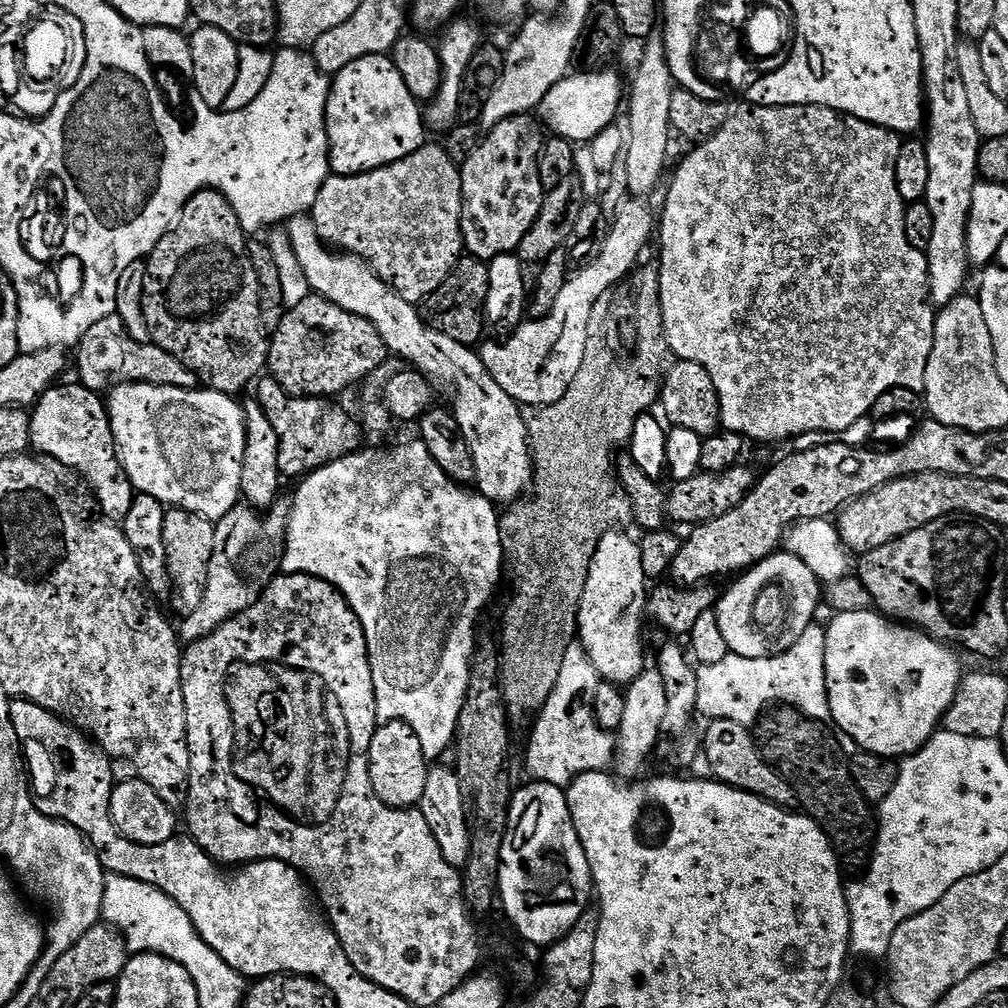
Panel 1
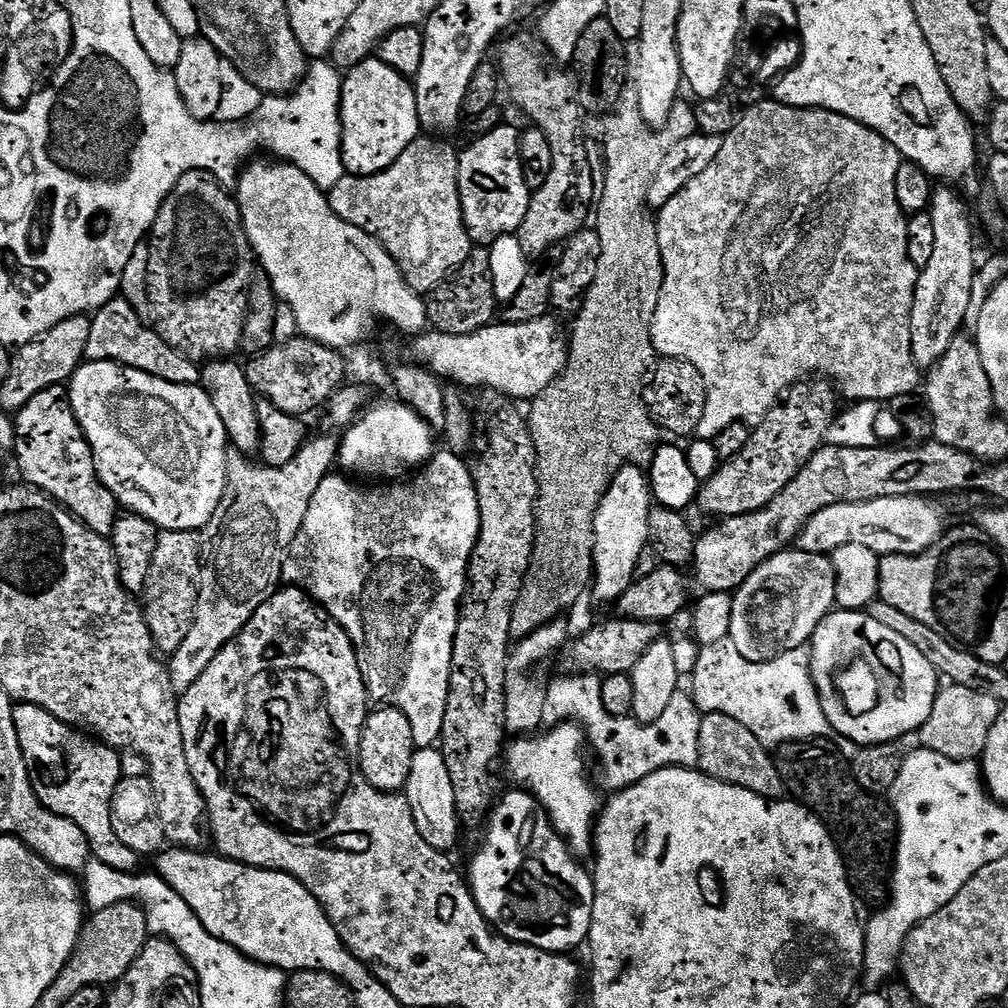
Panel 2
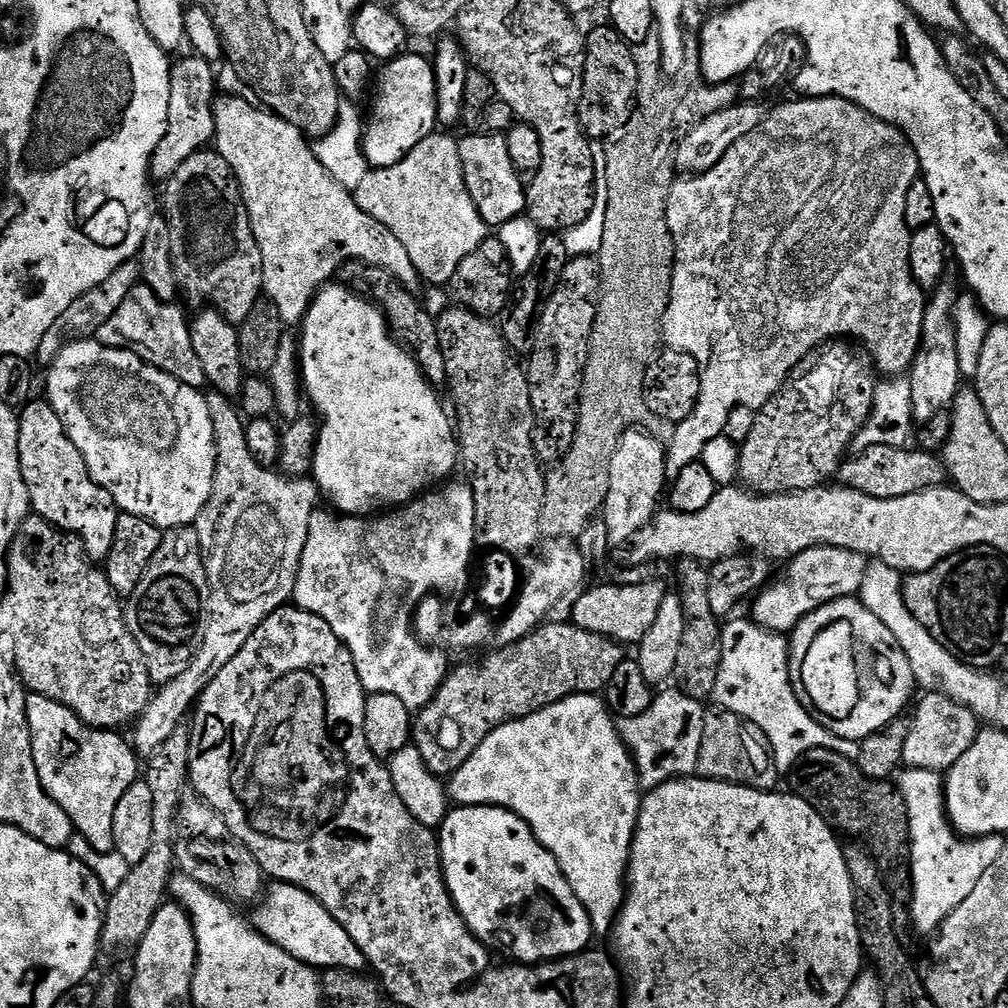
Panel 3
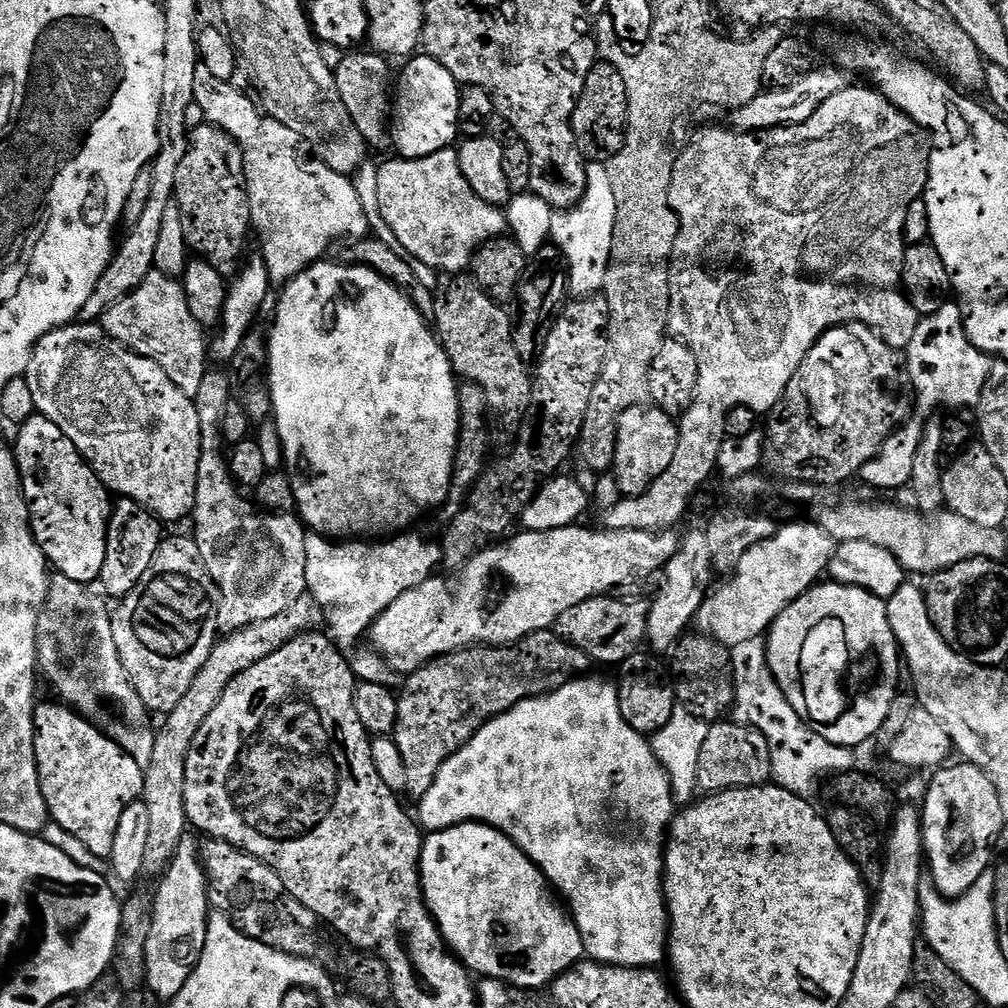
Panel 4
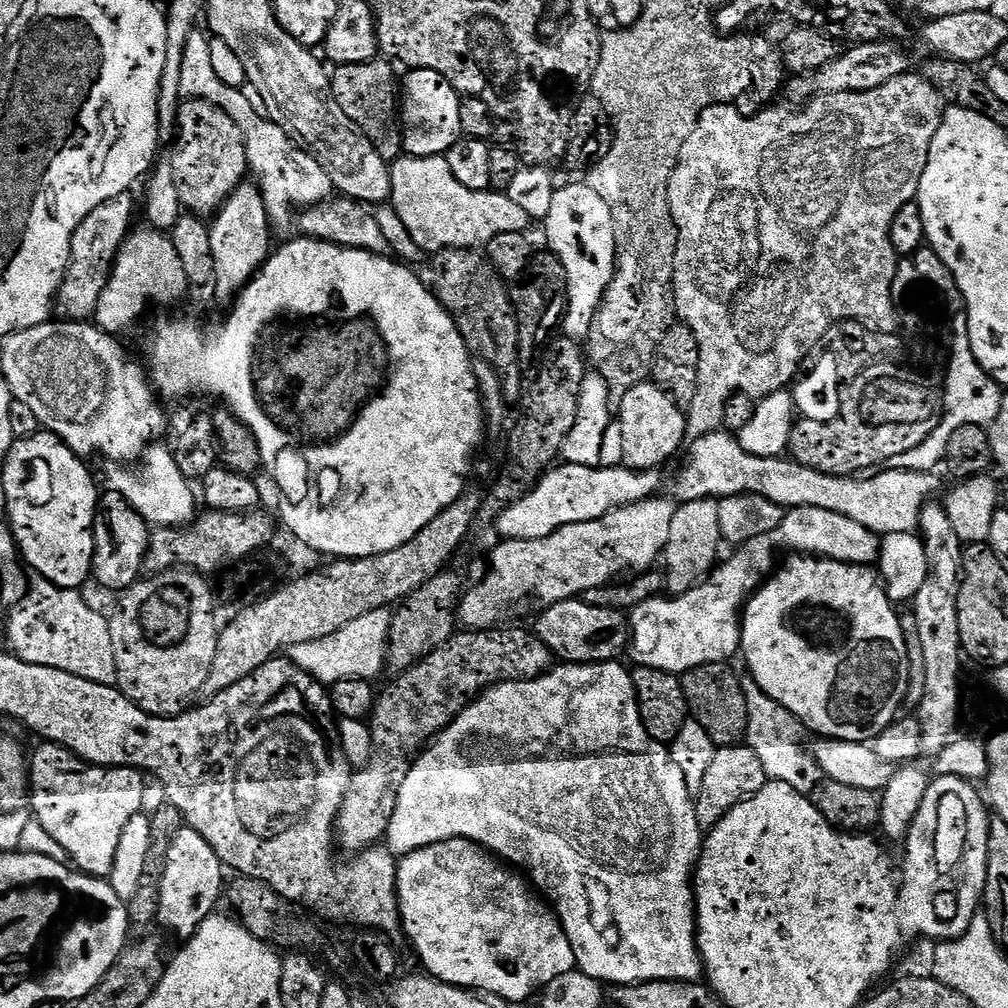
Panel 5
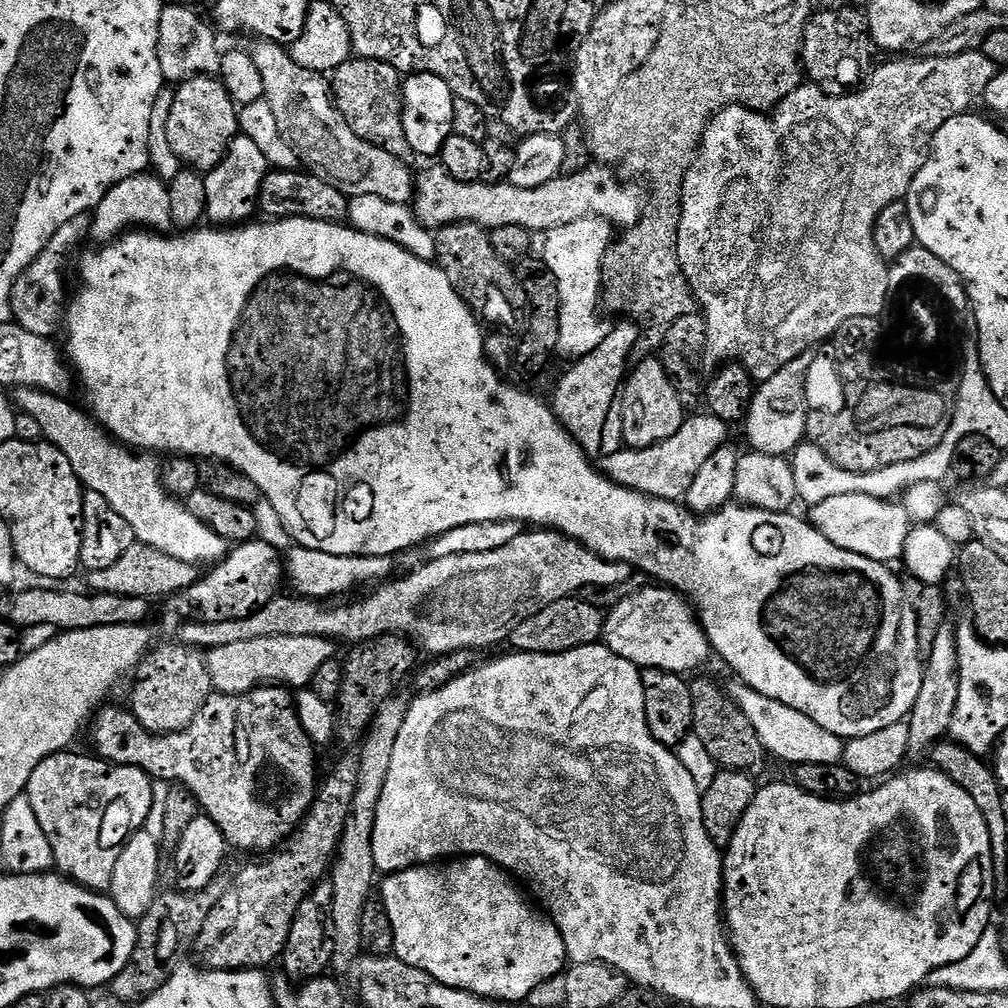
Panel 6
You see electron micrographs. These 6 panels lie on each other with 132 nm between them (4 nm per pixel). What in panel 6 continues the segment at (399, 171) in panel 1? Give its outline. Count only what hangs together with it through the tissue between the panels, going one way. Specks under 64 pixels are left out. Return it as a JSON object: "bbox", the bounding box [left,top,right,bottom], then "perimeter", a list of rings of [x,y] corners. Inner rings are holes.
{"bbox":[414,166,646,234],"perimeter":[[[433,166],[424,173],[417,175],[414,180],[414,211],[417,219],[429,230],[444,228],[448,224],[474,223],[491,230],[498,226],[522,226],[529,228],[533,234],[545,234],[552,228],[566,226],[567,223],[578,222],[584,217],[600,217],[620,230],[633,228],[644,213],[646,196],[643,191],[635,188],[635,183],[619,184],[611,176],[609,169],[604,166],[589,166],[583,172],[576,172],[573,176],[559,175],[556,179],[534,188],[519,188],[510,183],[502,184],[467,184],[450,178],[444,168]]]}

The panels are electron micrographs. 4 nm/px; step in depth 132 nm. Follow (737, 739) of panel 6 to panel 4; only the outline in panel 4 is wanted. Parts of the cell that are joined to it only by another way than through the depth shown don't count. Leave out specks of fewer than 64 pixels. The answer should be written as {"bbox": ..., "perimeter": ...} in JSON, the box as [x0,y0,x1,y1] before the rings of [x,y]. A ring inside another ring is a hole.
{"bbox":[670,635,736,722],"perimeter":[[[685,635],[671,653],[670,675],[676,688],[679,707],[685,708],[694,718],[720,722],[733,711],[736,703],[732,649],[720,644],[713,636]]]}

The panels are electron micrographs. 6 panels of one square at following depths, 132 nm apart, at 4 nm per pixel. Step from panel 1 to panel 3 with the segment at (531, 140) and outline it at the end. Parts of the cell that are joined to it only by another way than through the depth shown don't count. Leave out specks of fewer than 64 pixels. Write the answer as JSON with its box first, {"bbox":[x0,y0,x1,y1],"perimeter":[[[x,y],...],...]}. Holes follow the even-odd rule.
{"bbox":[459,134,526,226],"perimeter":[[[500,134],[498,136],[468,136],[465,140],[461,139],[459,145],[466,190],[470,190],[470,198],[485,224],[499,226],[523,217],[526,212],[526,184],[510,162],[510,150],[506,150],[504,136]]]}

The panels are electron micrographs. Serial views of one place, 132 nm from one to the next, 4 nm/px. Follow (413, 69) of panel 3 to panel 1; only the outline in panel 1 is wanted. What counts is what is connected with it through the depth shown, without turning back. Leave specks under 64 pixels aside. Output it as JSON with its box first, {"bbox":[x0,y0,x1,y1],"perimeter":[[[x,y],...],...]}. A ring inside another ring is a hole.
{"bbox":[325,54,426,176],"perimeter":[[[388,54],[358,58],[358,62],[350,62],[346,70],[331,77],[325,118],[328,162],[331,171],[338,176],[357,176],[363,172],[372,172],[376,168],[384,168],[387,164],[414,154],[426,143],[425,117],[422,115],[421,105],[410,94],[410,90],[406,90],[406,82],[402,82],[402,74],[398,74],[396,63]]]}

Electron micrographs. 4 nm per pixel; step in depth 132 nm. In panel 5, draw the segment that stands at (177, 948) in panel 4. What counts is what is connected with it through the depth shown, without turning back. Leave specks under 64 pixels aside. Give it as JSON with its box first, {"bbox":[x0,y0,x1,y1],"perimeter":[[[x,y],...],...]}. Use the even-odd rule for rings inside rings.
{"bbox":[159,826,226,938],"perimeter":[[[185,826],[172,840],[166,874],[162,878],[159,923],[165,924],[176,936],[191,938],[202,926],[206,917],[217,911],[216,903],[222,900],[226,888],[226,869],[218,854],[194,829]]]}

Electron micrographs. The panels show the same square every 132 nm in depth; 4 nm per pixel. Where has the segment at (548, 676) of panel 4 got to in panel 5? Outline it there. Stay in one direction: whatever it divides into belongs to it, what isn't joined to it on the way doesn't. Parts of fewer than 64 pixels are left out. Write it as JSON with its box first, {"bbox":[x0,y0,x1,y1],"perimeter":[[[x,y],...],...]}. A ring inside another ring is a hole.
{"bbox":[334,626,553,854],"perimeter":[[[497,626],[483,630],[457,631],[438,650],[434,650],[425,660],[419,660],[407,672],[399,673],[388,692],[381,691],[370,717],[372,729],[372,757],[365,768],[353,771],[352,781],[346,790],[340,812],[336,816],[334,839],[339,851],[355,854],[379,845],[387,837],[390,818],[394,818],[394,806],[406,774],[412,769],[412,761],[433,738],[448,727],[450,721],[463,708],[468,707],[485,690],[495,688],[511,680],[533,680],[544,675],[553,667],[552,651],[536,637],[535,631],[524,628]]]}

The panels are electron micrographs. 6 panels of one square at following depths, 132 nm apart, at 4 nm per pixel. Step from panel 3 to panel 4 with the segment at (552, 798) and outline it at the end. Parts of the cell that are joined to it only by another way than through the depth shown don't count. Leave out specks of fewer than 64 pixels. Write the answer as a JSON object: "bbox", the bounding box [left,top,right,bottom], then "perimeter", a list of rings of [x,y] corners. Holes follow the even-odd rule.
{"bbox":[418,678,674,968],"perimeter":[[[577,678],[569,680],[563,684],[557,692],[549,692],[547,696],[536,696],[533,700],[522,700],[516,704],[509,712],[502,713],[501,716],[494,717],[493,720],[483,724],[482,727],[474,734],[474,738],[470,738],[470,742],[466,746],[454,753],[449,760],[438,770],[438,774],[434,778],[434,782],[430,786],[430,790],[426,790],[424,796],[419,797],[420,816],[418,812],[418,823],[421,829],[428,832],[440,832],[443,828],[449,828],[455,824],[465,822],[475,822],[478,824],[489,824],[491,828],[496,828],[502,834],[506,834],[519,846],[519,848],[531,858],[540,868],[540,873],[543,874],[549,885],[562,897],[563,903],[566,905],[567,911],[570,913],[572,921],[578,926],[578,934],[582,938],[582,946],[584,947],[584,956],[587,959],[595,960],[597,964],[613,964],[615,968],[651,968],[653,966],[663,965],[666,960],[666,941],[668,938],[668,906],[664,899],[664,850],[666,847],[666,837],[672,827],[672,818],[674,815],[674,801],[672,799],[672,787],[668,781],[663,766],[658,762],[658,758],[654,754],[651,743],[640,732],[635,732],[633,728],[626,722],[626,718],[622,718],[622,710],[618,706],[618,694],[616,693],[615,683],[604,680],[584,680],[588,678]]]}

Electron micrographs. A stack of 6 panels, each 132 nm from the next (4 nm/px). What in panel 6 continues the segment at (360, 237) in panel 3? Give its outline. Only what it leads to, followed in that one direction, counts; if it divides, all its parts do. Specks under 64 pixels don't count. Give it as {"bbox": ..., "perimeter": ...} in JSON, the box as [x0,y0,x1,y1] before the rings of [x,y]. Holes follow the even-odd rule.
{"bbox":[154,2,222,86],"perimeter":[[[172,2],[160,12],[158,46],[154,55],[158,58],[158,66],[162,66],[162,74],[169,85],[178,86],[182,81],[195,76],[216,76],[219,73],[222,48],[216,45],[217,33],[213,25],[209,21],[208,25],[196,11],[195,7],[187,8],[178,2]]]}

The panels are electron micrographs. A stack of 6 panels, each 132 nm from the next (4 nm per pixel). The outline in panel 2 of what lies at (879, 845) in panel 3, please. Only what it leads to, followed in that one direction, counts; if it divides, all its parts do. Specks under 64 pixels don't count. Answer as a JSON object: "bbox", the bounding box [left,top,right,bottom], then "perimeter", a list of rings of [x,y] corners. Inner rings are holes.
{"bbox":[774,740,898,905],"perimeter":[[[793,740],[791,744],[781,744],[775,749],[774,759],[778,770],[784,779],[787,795],[797,804],[804,805],[809,812],[813,812],[818,819],[828,827],[832,841],[844,858],[848,870],[848,879],[852,885],[852,891],[861,901],[868,904],[879,905],[887,901],[890,896],[890,881],[892,879],[893,860],[896,854],[896,837],[898,825],[896,813],[887,799],[872,796],[862,791],[858,782],[852,776],[851,767],[842,757],[836,753],[832,742],[817,742],[811,740]]]}

